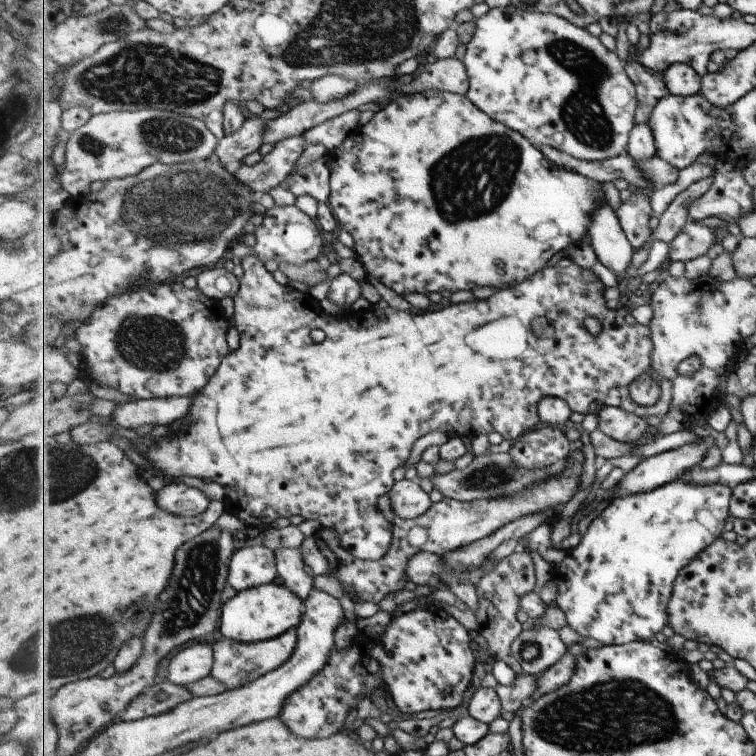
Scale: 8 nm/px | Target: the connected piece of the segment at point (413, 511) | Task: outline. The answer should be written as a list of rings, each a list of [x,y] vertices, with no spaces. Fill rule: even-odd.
[[[400,480],[388,495],[395,514],[404,519],[419,518],[433,506],[431,496],[421,488],[419,480]]]

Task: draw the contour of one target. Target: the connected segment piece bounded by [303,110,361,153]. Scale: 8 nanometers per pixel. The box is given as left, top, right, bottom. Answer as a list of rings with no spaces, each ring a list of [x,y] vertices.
[[[359,110],[349,111],[326,120],[303,135],[307,142],[306,146],[323,144],[330,153],[339,146],[343,146],[347,137],[359,129],[359,120],[361,120]]]

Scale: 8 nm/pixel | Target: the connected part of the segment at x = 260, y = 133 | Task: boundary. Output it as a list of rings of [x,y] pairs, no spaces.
[[[261,118],[246,119],[243,128],[231,136],[220,139],[216,148],[217,158],[223,166],[236,162],[244,164],[245,158],[257,152],[265,143],[265,130],[267,126]]]

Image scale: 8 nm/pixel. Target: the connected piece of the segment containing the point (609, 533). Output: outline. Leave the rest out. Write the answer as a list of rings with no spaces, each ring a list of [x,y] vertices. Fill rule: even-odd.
[[[677,479],[665,484],[657,490],[643,494],[633,494],[625,498],[615,498],[603,506],[600,514],[594,518],[579,544],[568,551],[567,558],[561,564],[552,566],[551,579],[557,585],[556,604],[564,613],[568,626],[585,638],[594,638],[605,645],[625,645],[635,641],[653,641],[655,634],[659,634],[665,626],[669,625],[669,604],[672,601],[677,577],[683,572],[690,562],[699,557],[709,545],[712,545],[725,530],[727,520],[731,516],[730,505],[732,504],[733,488],[727,484],[697,484],[697,482],[685,482]]]

